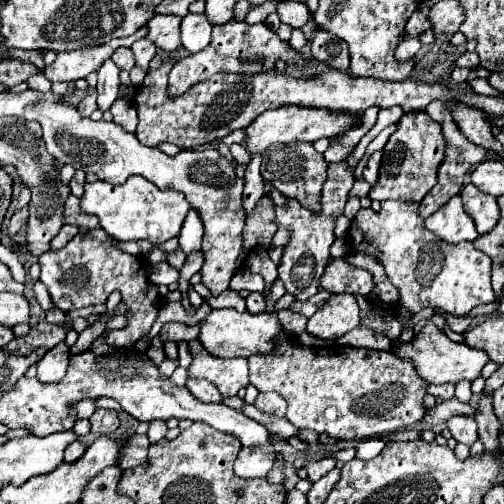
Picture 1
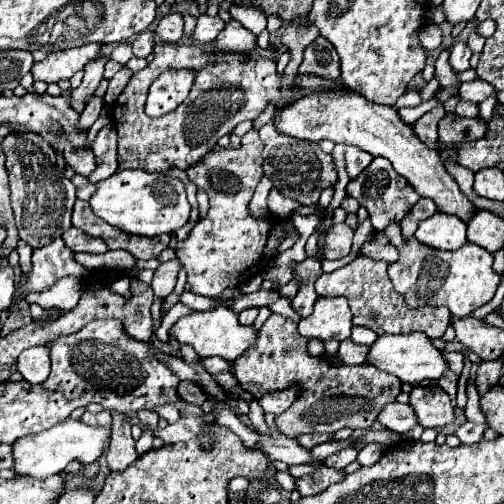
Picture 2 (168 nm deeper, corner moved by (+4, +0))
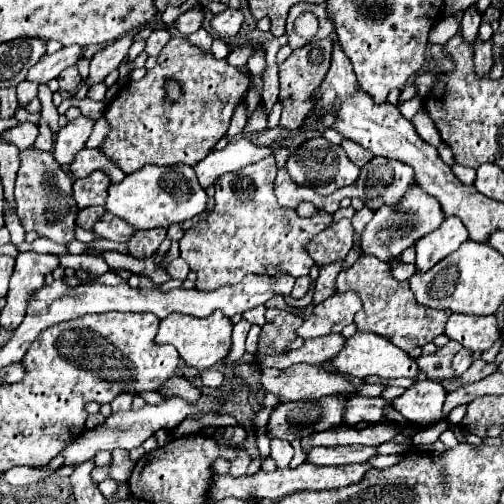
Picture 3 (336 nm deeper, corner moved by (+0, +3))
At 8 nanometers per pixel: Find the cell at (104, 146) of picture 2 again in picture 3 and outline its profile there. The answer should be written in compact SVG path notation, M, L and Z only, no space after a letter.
M84 147L82 151L78 151L74 163L70 165L70 173L78 179L78 177L86 177L92 171L104 171L106 175L110 175L112 183L118 183L124 179L124 173L120 171L120 167L114 161L106 159L100 149Z

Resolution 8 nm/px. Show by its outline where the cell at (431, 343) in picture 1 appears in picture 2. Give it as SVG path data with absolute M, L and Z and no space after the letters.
M422 332L402 334L402 336L378 336L368 350L366 362L376 366L378 370L394 374L396 378L400 378L400 382L408 382L414 386L426 378L430 380L440 378L440 374L448 368L448 364L442 360L442 354L432 346L430 338L426 338L426 334Z

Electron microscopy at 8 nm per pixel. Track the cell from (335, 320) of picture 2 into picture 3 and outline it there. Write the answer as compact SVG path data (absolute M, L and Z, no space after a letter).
M346 291L346 295L332 295L316 305L314 315L304 321L304 325L298 329L298 335L302 339L312 339L342 333L342 329L354 321L358 309L360 299L354 295L354 291Z

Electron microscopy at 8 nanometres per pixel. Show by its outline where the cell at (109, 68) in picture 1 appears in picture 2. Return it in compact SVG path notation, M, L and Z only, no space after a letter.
M92 98L86 104L86 108L80 112L80 120L78 120L76 130L88 130L96 122L100 112L102 112L102 98Z

